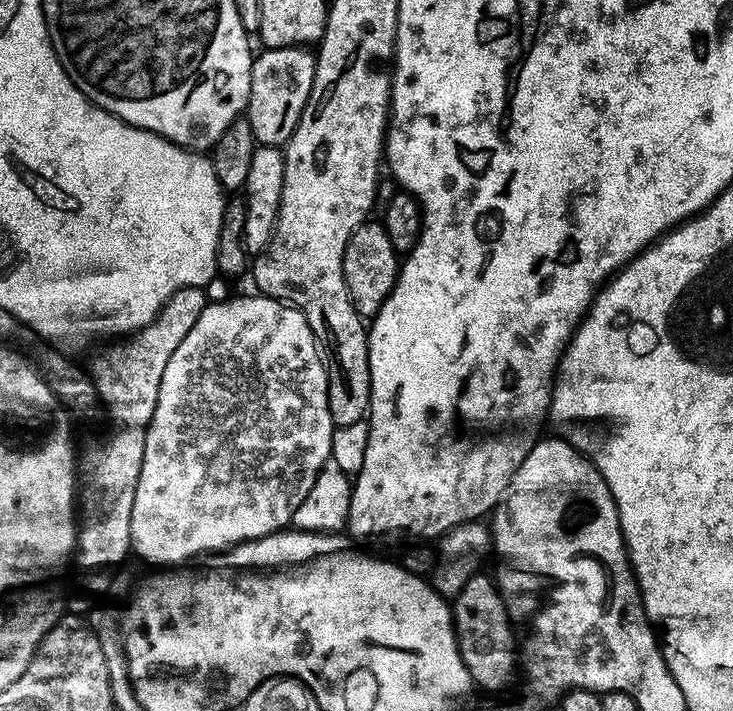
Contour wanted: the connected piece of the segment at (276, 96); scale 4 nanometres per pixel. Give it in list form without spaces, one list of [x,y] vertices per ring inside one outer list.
[[[297,46],[294,48],[264,48],[261,53],[261,56],[259,53],[252,61],[246,119],[250,122],[250,130],[254,130],[257,145],[284,146],[294,134],[302,118],[302,110],[310,98],[310,90],[314,86],[314,74],[316,73],[316,52],[308,46]]]

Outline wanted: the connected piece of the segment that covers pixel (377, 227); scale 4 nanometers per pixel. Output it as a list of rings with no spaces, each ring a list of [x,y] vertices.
[[[362,223],[352,231],[342,258],[346,290],[350,294],[354,310],[361,318],[371,318],[378,314],[380,303],[396,285],[402,263],[401,257],[394,250],[394,242],[390,242],[390,234],[386,234],[383,223],[372,223]]]

